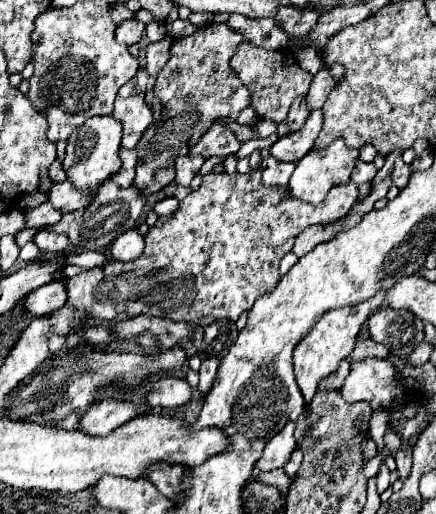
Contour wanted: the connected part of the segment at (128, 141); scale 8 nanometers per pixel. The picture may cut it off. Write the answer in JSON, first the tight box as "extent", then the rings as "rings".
{"extent":[112,68,154,148],"rings":[[[140,68],[136,76],[122,86],[116,96],[112,116],[122,122],[124,148],[134,148],[140,136],[144,134],[144,130],[154,122],[152,110],[144,100],[148,78],[150,76],[146,68]]]}

